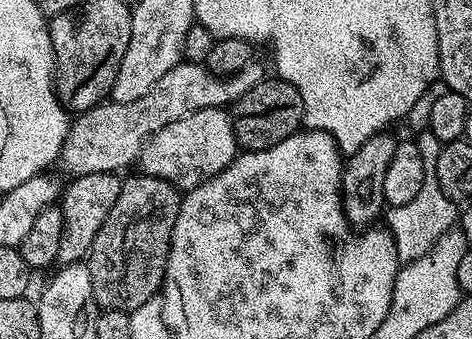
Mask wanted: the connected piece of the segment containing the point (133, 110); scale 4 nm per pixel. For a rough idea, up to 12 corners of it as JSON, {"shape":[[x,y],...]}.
{"shape":[[204,64],[166,71],[142,99],[109,100],[69,124],[72,177],[119,174],[162,127],[231,106],[265,80]]}

